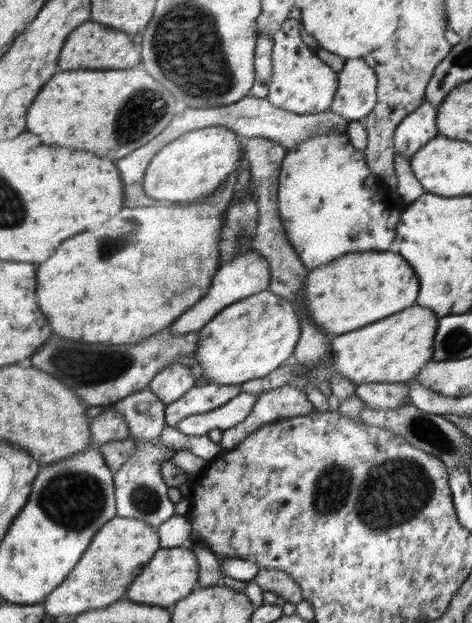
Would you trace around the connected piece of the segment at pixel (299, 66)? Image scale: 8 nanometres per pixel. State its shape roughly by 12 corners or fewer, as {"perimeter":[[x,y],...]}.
{"perimeter":[[300,20],[273,45],[268,100],[295,114],[327,111],[338,75],[301,42]]}

